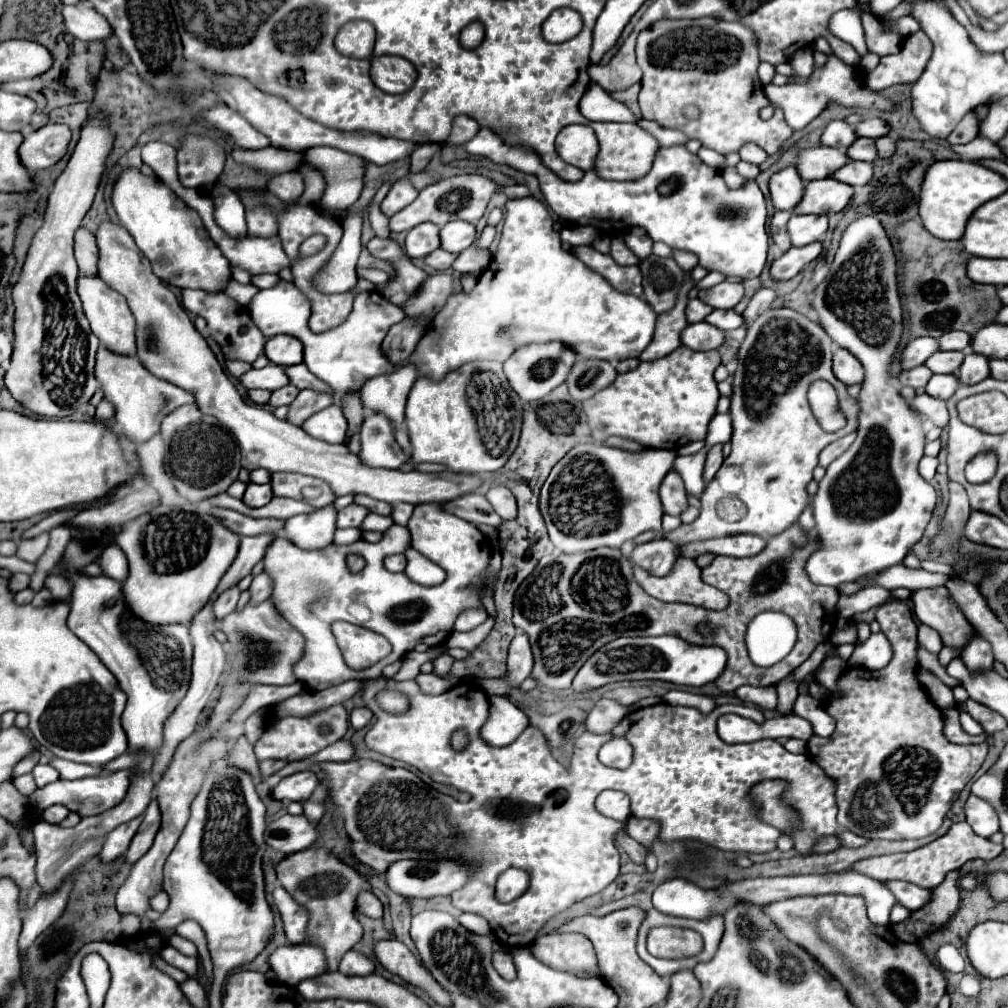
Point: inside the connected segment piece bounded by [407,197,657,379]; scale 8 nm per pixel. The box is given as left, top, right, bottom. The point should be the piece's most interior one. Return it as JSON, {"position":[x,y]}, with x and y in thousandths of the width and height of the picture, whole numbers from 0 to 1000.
{"position":[530,289]}

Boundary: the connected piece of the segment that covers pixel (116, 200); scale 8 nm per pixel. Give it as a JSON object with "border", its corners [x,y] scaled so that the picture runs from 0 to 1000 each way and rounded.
{"border":[[[126,166],[118,172],[110,201],[118,213],[120,223],[132,233],[136,245],[150,259],[152,271],[176,285],[205,287],[209,291],[221,289],[229,275],[229,263],[209,239],[199,215],[182,201],[158,176],[142,174],[134,166]]]}

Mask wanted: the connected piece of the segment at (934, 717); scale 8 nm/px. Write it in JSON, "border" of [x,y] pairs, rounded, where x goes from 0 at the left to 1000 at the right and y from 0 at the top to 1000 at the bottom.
{"border":[[[880,596],[876,598],[870,606],[868,606],[868,614],[874,620],[874,626],[880,630],[880,634],[886,640],[886,654],[878,664],[872,666],[860,666],[860,664],[840,664],[834,672],[832,672],[832,682],[834,686],[826,691],[822,691],[820,695],[820,705],[824,707],[824,711],[830,713],[830,723],[824,731],[805,731],[805,735],[801,737],[803,741],[803,749],[811,755],[811,759],[820,767],[820,771],[824,771],[828,775],[828,791],[830,791],[830,801],[832,801],[832,822],[840,822],[846,824],[850,828],[856,828],[860,832],[914,832],[920,830],[924,826],[928,826],[932,822],[932,818],[936,816],[939,805],[943,803],[943,797],[951,791],[951,787],[955,785],[955,781],[965,773],[965,769],[971,765],[971,761],[975,759],[981,739],[979,737],[969,737],[969,739],[947,739],[943,735],[939,735],[939,731],[936,731],[936,707],[928,701],[928,697],[922,693],[918,682],[910,676],[908,664],[912,662],[910,658],[910,620],[904,612],[904,604],[896,598],[896,596]]]}

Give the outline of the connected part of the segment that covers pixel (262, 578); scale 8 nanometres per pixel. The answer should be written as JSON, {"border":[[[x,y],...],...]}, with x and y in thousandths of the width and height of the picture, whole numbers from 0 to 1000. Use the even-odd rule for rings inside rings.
{"border":[[[261,566],[257,568],[251,578],[249,578],[249,596],[261,596],[261,594],[267,594],[269,592],[269,586],[271,586],[271,574]]]}

